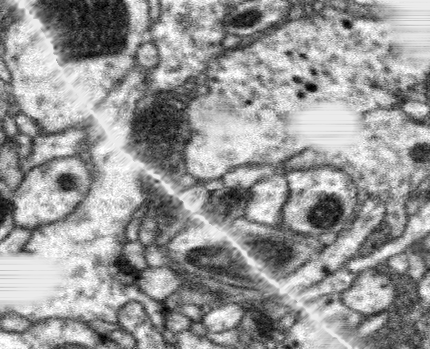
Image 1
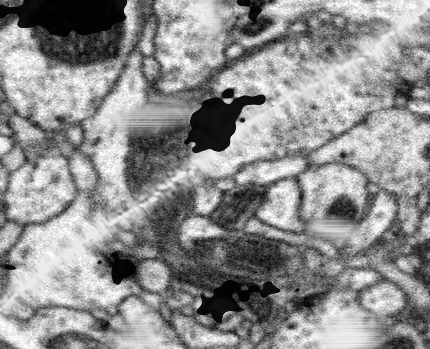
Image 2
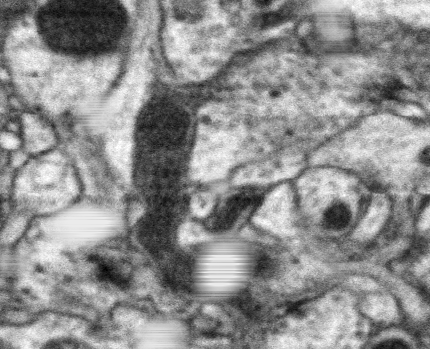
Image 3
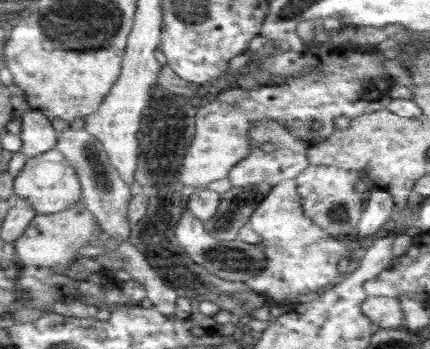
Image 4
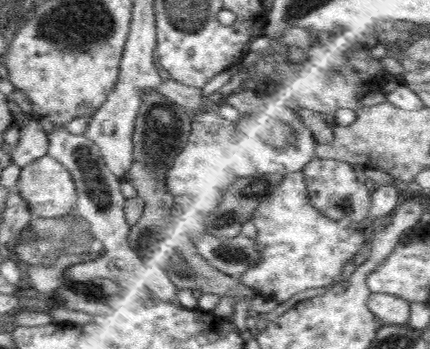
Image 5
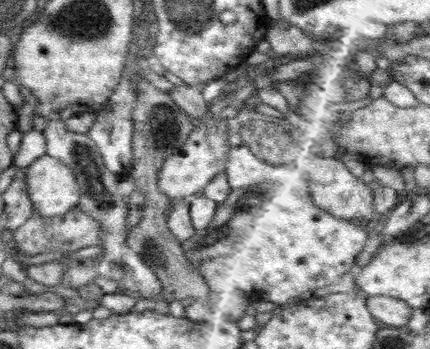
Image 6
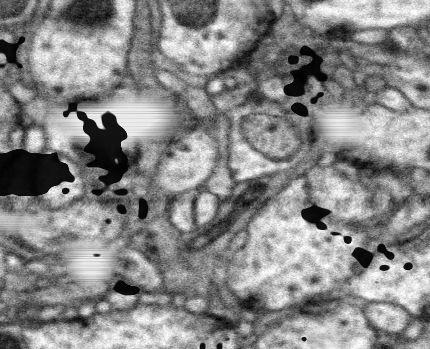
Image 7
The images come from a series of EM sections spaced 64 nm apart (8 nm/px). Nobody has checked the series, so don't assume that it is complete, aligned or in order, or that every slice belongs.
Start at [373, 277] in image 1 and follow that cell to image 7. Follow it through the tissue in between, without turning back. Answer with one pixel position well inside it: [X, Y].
[389, 319]

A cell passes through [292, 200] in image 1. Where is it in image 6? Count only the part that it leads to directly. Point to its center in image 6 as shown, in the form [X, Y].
[334, 188]

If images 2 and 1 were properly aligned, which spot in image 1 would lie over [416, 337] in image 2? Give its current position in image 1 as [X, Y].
[405, 337]

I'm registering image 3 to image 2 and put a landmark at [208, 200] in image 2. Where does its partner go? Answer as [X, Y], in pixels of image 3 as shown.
[202, 205]

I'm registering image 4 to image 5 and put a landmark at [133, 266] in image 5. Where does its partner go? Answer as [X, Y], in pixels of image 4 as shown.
[136, 259]

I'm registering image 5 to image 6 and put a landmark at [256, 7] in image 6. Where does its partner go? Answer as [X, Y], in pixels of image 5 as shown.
[255, 7]

